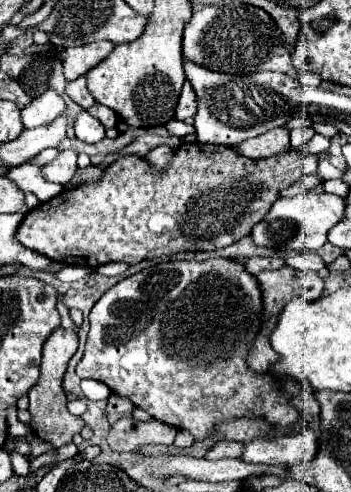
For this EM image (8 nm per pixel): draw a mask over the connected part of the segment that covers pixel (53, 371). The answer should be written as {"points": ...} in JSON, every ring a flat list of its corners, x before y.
{"points":[[57,327,43,343,43,361,41,361,41,375,37,379,37,383,29,389,29,413,31,413,31,421,29,421,29,427,31,431,51,443,55,449,57,447,63,447,67,443,71,443,73,435,77,435,85,421,81,417,75,417,67,411,65,407,65,391,61,387,61,379,63,379,63,373,67,369,67,363,69,359,75,355,77,351,77,345,79,345,79,337,77,337,77,331,75,329,63,329,63,327]]}

